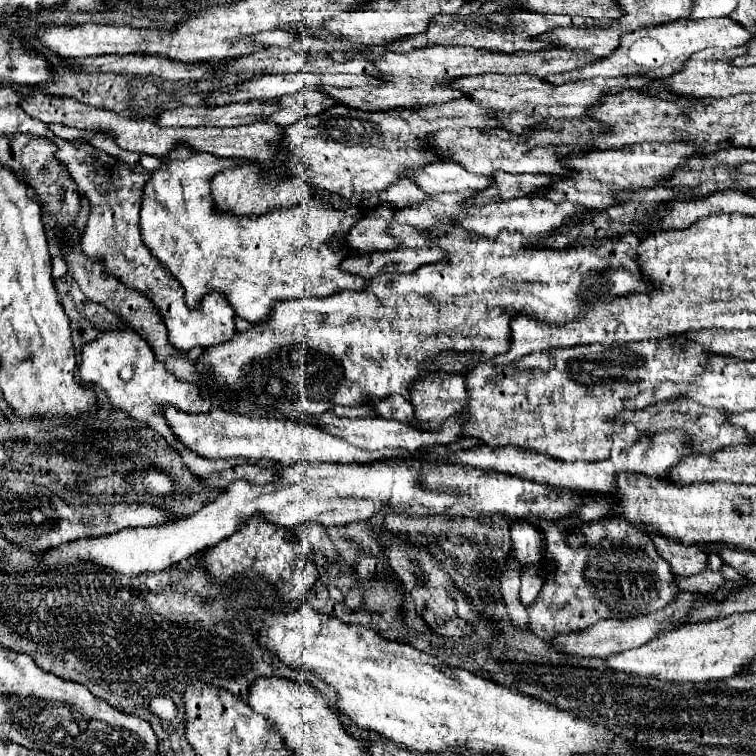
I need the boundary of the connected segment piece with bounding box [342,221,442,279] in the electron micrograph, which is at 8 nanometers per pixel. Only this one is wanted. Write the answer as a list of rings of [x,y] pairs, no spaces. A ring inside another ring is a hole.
[[[392,221],[388,229],[390,229],[388,235],[396,237],[396,241],[398,241],[396,249],[384,251],[384,253],[370,253],[370,255],[364,255],[364,257],[350,257],[348,261],[342,263],[342,269],[352,273],[352,275],[358,275],[362,279],[370,279],[370,277],[380,275],[380,273],[412,273],[418,267],[422,267],[426,263],[434,263],[442,257],[440,249],[434,245],[434,241],[426,241],[426,237],[418,237],[418,233],[420,233],[418,227],[400,225],[400,223]]]

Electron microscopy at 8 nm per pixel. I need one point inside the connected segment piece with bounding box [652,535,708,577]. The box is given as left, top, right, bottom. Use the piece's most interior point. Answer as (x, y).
(685, 560)

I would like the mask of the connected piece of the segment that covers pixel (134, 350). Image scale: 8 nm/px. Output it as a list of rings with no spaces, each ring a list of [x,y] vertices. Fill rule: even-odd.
[[[132,329],[102,331],[94,341],[82,345],[82,363],[78,367],[78,375],[80,375],[82,383],[100,387],[106,393],[108,403],[116,411],[124,411],[132,419],[136,419],[144,425],[150,425],[154,431],[158,431],[172,447],[176,447],[176,451],[182,455],[184,463],[188,465],[188,469],[194,475],[210,477],[214,471],[224,471],[236,463],[242,463],[242,459],[238,459],[238,461],[236,459],[222,459],[222,461],[204,459],[204,457],[198,457],[196,453],[190,453],[190,449],[182,449],[182,445],[178,445],[178,441],[174,441],[174,435],[170,433],[170,427],[166,427],[166,419],[162,417],[162,405],[172,403],[176,409],[186,411],[186,413],[202,413],[202,411],[208,413],[212,409],[212,403],[202,397],[198,385],[182,383],[170,371],[166,371],[166,367],[154,357],[150,345],[146,341],[142,341],[142,337],[138,333],[134,333]],[[122,367],[134,369],[134,377],[130,381],[120,379]]]

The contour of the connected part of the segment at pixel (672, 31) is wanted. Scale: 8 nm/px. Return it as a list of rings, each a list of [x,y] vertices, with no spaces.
[[[728,17],[722,19],[706,19],[706,21],[690,21],[690,19],[678,19],[678,25],[672,25],[664,31],[664,25],[656,27],[646,27],[638,29],[634,33],[624,33],[620,37],[618,49],[614,49],[608,57],[584,65],[580,69],[574,69],[566,73],[566,81],[576,81],[576,79],[592,79],[592,77],[624,77],[624,75],[640,75],[646,79],[656,79],[656,77],[668,77],[670,73],[676,73],[682,69],[686,57],[690,57],[696,51],[708,49],[708,47],[722,47],[722,49],[734,49],[742,47],[746,41],[750,41],[750,33],[742,29],[736,21],[730,21]]]

